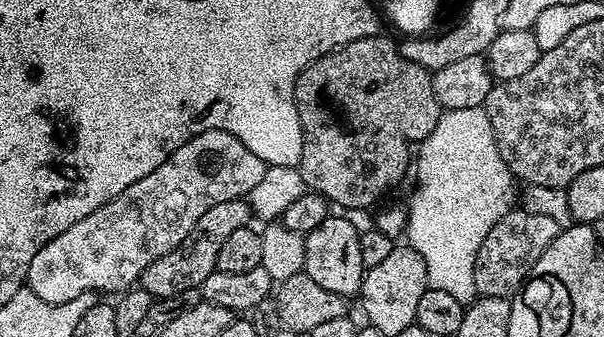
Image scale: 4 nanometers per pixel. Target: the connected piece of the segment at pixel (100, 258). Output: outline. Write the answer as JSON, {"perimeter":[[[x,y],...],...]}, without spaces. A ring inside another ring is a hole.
{"perimeter":[[[208,130],[193,136],[152,174],[45,244],[32,258],[28,287],[44,302],[63,304],[85,292],[118,294],[137,285],[149,264],[180,246],[212,206],[246,198],[267,167],[232,134]]]}

